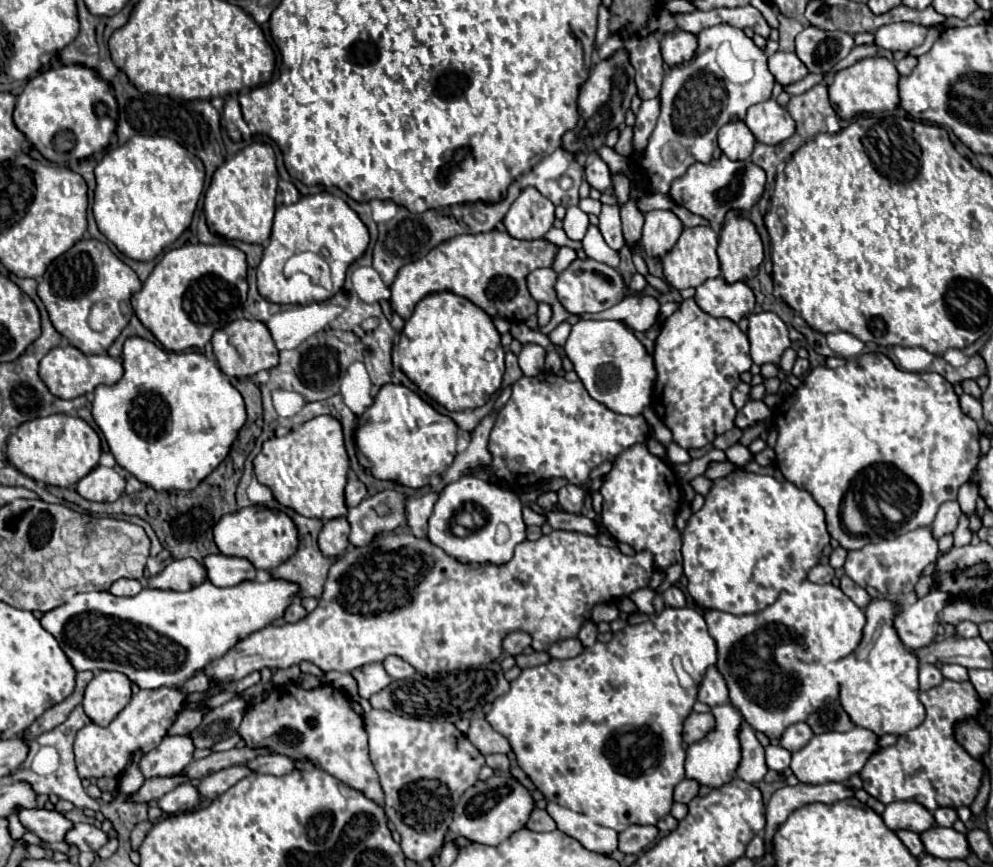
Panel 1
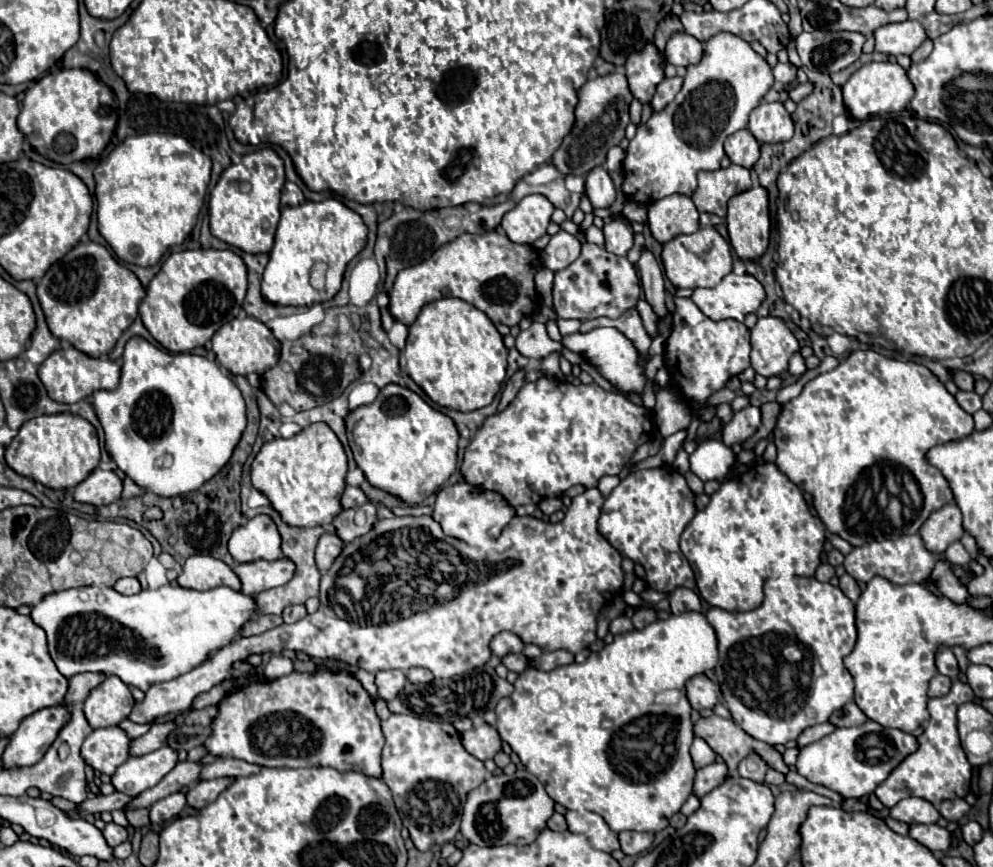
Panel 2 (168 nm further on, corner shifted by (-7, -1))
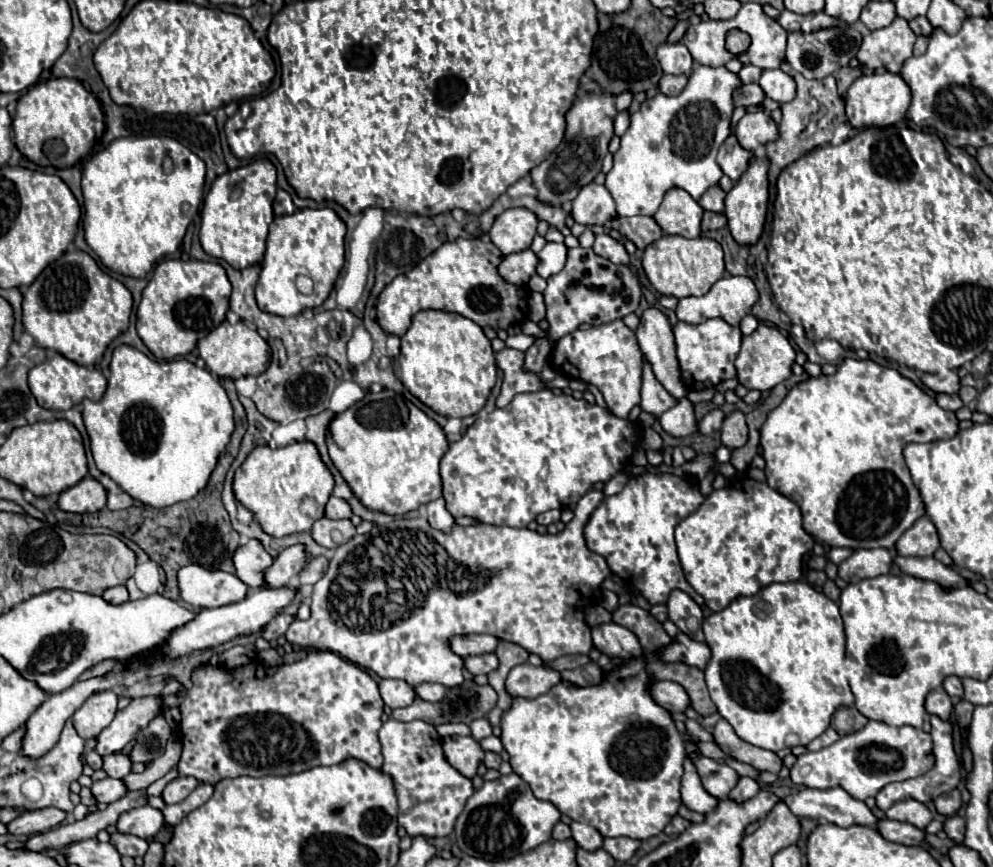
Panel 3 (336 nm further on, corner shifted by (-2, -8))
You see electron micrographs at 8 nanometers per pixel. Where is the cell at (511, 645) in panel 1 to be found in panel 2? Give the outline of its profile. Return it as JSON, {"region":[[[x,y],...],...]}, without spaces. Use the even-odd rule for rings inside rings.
{"region":[[[502,631],[502,633],[494,635],[490,641],[490,651],[496,657],[504,657],[506,653],[520,653],[522,649],[524,649],[524,645],[522,645],[520,637],[514,637],[514,633]]]}

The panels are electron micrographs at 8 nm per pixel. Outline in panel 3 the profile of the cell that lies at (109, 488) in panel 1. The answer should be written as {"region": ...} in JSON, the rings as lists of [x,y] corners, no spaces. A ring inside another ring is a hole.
{"region":[[[87,476],[79,484],[61,492],[57,504],[65,512],[99,512],[107,504],[107,490],[93,476]]]}

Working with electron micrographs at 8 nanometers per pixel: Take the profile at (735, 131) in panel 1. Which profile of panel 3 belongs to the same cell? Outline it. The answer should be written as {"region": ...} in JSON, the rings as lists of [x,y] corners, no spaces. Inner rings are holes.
{"region":[[[731,134],[719,148],[717,154],[717,164],[721,166],[721,170],[733,180],[737,182],[745,170],[749,168],[749,160],[751,160],[751,152],[747,152],[745,148],[741,148],[741,144],[737,142],[735,134]]]}

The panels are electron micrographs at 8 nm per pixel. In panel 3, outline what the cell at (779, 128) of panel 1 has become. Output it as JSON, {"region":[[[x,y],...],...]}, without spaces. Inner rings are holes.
{"region":[[[767,112],[745,114],[735,128],[735,136],[745,150],[755,150],[757,146],[765,146],[777,140],[777,124]]]}

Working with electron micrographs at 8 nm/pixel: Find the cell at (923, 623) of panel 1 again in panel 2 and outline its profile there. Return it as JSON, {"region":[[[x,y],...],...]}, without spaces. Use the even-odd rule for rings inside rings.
{"region":[[[946,647],[938,649],[936,653],[936,665],[938,665],[938,671],[950,679],[958,679],[960,675],[960,667],[958,667],[958,661],[954,657],[954,653]]]}

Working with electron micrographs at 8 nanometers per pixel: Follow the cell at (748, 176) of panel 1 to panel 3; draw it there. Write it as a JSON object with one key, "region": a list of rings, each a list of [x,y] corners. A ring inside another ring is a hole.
{"region":[[[715,184],[713,188],[709,188],[709,190],[701,196],[699,204],[701,204],[703,210],[723,212],[723,200],[725,200],[725,192],[723,192],[723,188],[721,188],[719,184]]]}

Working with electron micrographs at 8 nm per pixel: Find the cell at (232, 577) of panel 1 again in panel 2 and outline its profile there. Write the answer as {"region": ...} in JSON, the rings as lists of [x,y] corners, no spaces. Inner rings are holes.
{"region":[[[276,559],[276,561],[252,561],[252,563],[240,563],[234,567],[242,581],[242,593],[256,595],[272,587],[280,587],[288,583],[294,577],[296,565],[288,559]]]}

